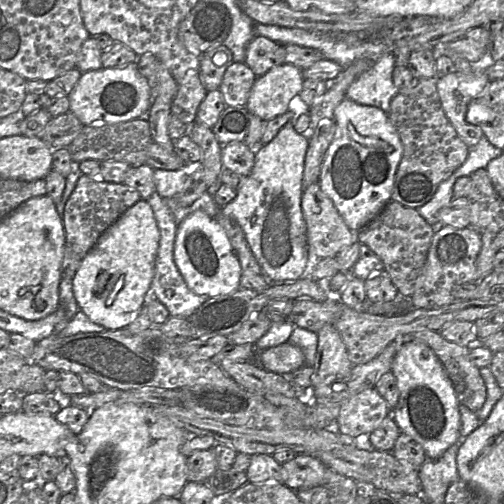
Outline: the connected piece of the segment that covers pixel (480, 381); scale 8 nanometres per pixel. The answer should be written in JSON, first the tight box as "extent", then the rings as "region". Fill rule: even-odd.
{"extent":[408,330,487,411],"region":[[[420,330],[408,336],[425,343],[437,355],[452,381],[459,405],[478,411],[487,396],[486,385],[480,368],[469,358],[470,348],[450,342],[439,331]]]}

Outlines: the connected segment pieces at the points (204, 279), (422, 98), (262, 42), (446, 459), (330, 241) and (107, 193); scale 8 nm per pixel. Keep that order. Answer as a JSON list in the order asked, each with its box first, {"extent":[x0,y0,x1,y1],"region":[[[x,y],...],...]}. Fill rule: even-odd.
[{"extent":[174,210,241,297],"region":[[[196,210],[177,225],[174,262],[188,287],[197,294],[215,297],[240,288],[241,265],[222,225]]]},{"extent":[387,79,469,208],"region":[[[415,79],[408,89],[398,92],[390,102],[387,115],[396,128],[403,145],[403,155],[396,171],[391,200],[410,208],[419,208],[431,200],[439,184],[466,160],[469,147],[459,137],[446,117],[436,88],[435,79]]]},{"extent":[244,35,285,77],"region":[[[261,35],[255,36],[246,48],[244,63],[259,77],[271,68],[285,63],[285,45]]]},{"extent":[418,438,462,502],"region":[[[460,438],[438,459],[428,458],[418,469],[422,492],[428,502],[443,502],[449,486],[460,479],[457,469],[457,452],[462,443]]]},{"extent":[301,182,357,276],"region":[[[318,182],[304,188],[301,207],[306,223],[308,242],[308,263],[304,275],[309,276],[311,269],[319,259],[335,257],[342,248],[353,244],[357,238],[356,233],[346,225],[332,200],[321,191]]]},{"extent":[62,175,141,258],"region":[[[82,175],[64,206],[62,221],[66,244],[79,257],[84,258],[94,248],[100,236],[141,198],[138,191],[123,183],[96,181]]]}]

